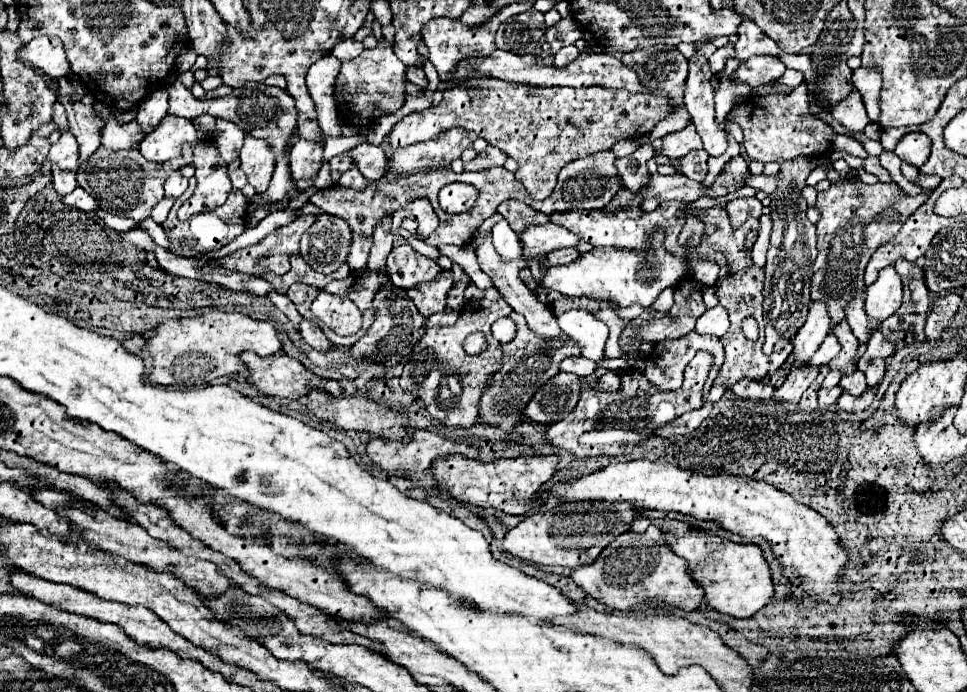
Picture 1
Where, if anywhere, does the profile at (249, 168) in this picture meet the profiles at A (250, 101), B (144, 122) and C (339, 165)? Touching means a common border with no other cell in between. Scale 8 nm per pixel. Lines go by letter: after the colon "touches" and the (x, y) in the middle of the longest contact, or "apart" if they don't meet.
A: touches (272, 154)
B: apart
C: apart

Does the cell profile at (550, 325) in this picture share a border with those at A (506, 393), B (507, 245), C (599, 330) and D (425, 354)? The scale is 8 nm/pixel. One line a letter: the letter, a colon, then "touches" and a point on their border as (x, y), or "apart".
A: touches (535, 332)
B: touches (498, 253)
C: touches (560, 326)
D: touches (508, 303)

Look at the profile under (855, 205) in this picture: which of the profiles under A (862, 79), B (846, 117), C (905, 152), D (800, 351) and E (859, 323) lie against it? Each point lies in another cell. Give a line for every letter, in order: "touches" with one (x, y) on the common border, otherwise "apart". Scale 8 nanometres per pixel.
A: apart
B: apart
C: apart
D: touches (826, 311)
E: touches (849, 304)

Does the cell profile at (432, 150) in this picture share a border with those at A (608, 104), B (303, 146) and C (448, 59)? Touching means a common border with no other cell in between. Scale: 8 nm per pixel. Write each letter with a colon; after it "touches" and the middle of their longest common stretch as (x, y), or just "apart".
A: touches (438, 136)
B: apart
C: apart

